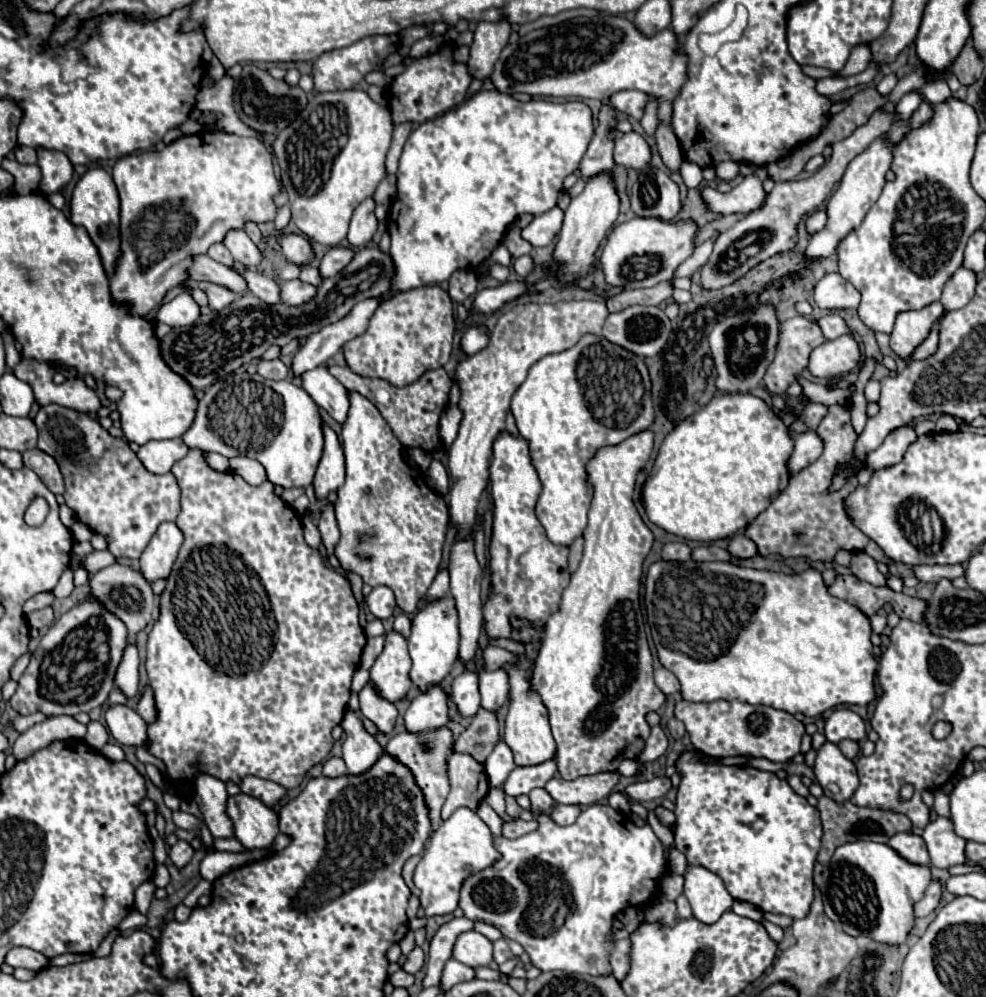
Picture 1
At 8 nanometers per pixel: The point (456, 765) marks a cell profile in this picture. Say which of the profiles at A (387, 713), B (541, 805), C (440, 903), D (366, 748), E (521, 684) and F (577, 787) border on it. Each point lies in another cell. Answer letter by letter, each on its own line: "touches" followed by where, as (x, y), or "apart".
A: apart
B: apart
C: touches (456, 809)
D: apart
E: apart
F: apart

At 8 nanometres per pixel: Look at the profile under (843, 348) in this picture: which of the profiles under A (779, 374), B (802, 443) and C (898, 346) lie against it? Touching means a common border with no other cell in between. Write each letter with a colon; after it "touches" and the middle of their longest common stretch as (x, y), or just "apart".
A: touches (811, 352)
B: apart
C: apart

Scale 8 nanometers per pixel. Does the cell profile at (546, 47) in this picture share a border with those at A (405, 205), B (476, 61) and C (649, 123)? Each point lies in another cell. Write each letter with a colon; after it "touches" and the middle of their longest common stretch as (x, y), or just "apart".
A: touches (565, 99)
B: touches (496, 61)
C: touches (657, 114)

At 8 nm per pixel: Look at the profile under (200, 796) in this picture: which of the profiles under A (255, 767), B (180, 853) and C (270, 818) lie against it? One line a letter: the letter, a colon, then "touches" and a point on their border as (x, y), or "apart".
A: touches (207, 773)
B: apart
C: touches (229, 817)

